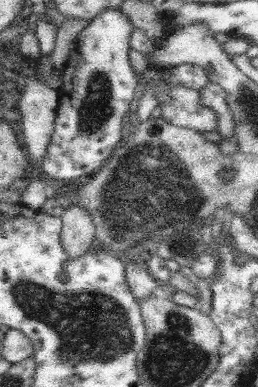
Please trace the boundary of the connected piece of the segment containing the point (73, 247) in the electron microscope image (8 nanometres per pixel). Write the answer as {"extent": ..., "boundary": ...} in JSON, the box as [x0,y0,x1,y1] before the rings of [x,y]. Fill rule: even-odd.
{"extent":[61,205,96,258],"boundary":[[[68,205],[61,215],[61,245],[69,258],[81,257],[92,251],[92,243],[96,239],[96,229],[85,209],[77,205]]]}

